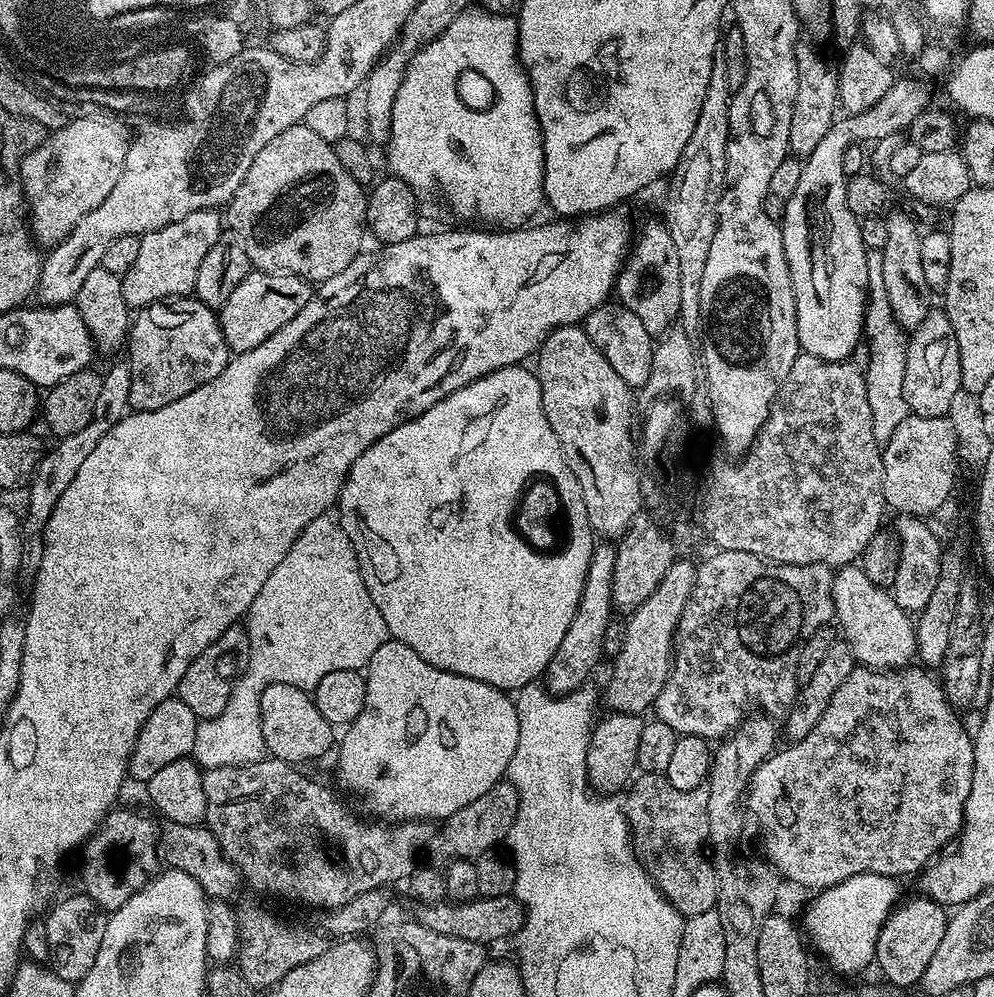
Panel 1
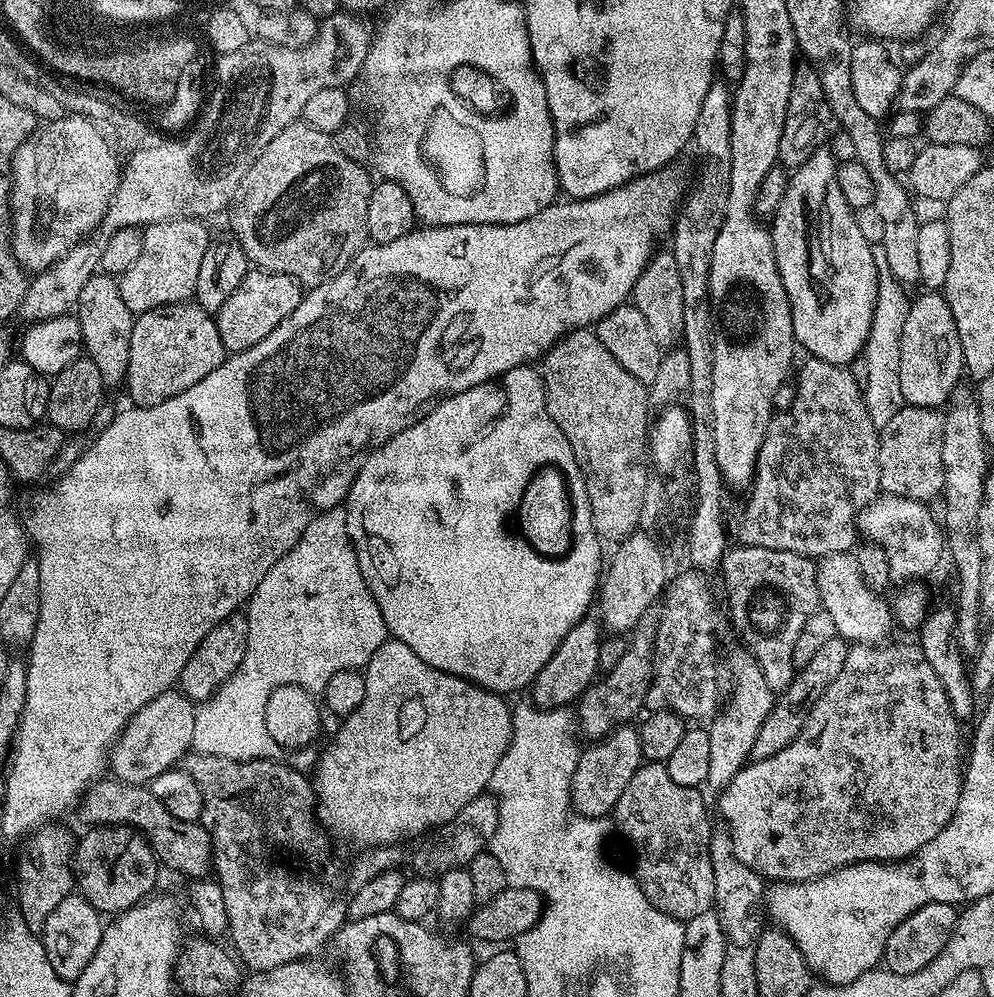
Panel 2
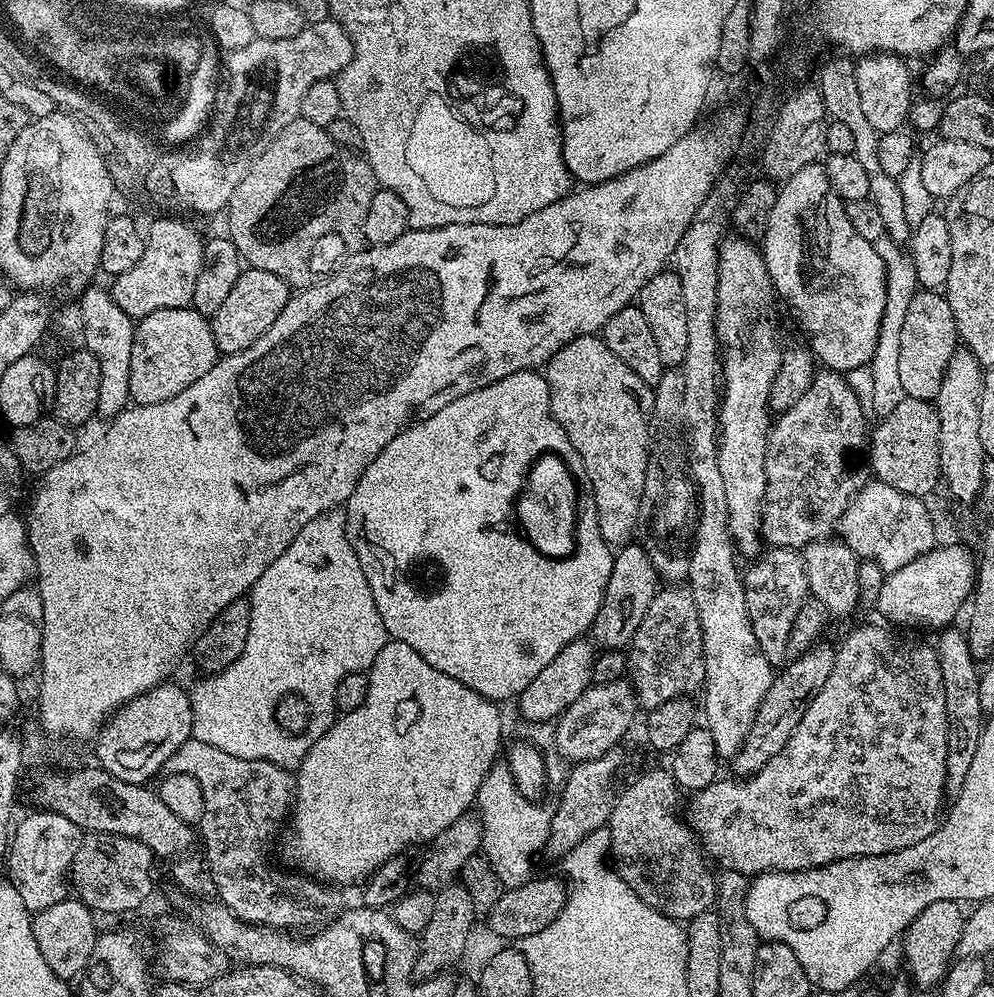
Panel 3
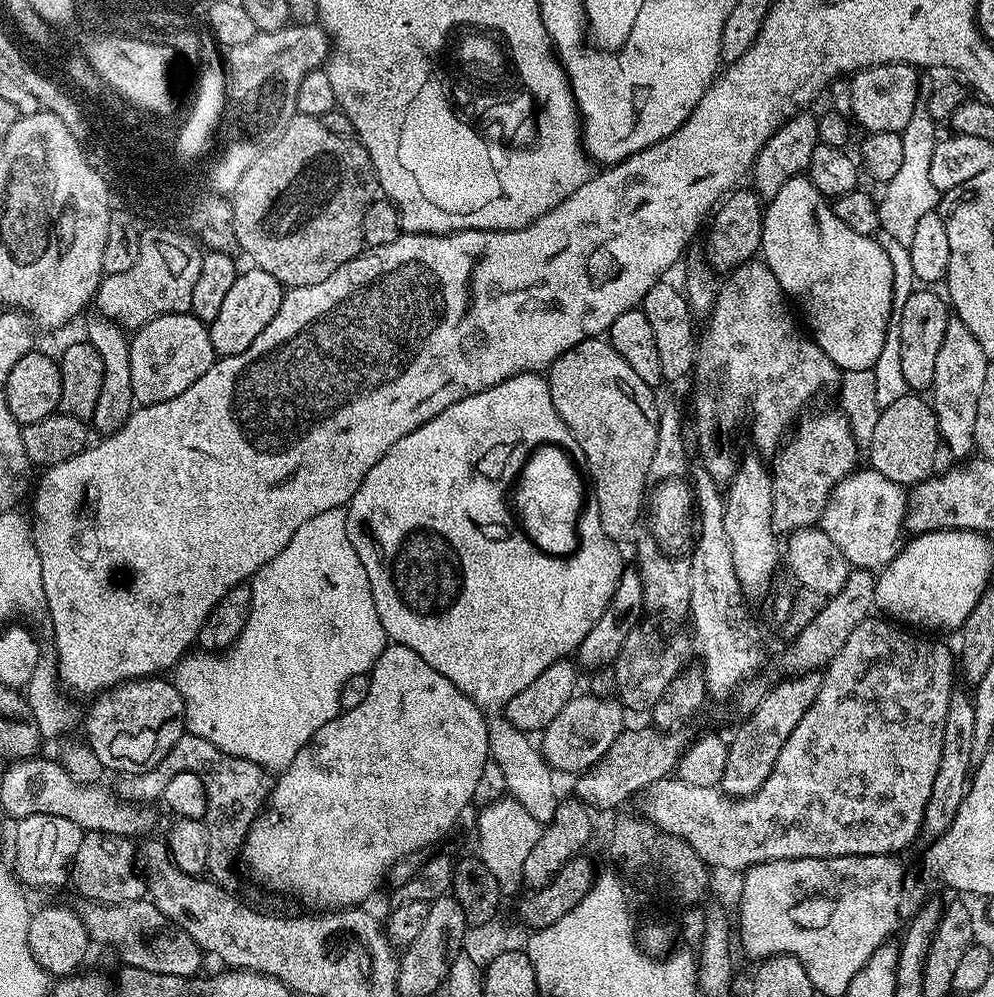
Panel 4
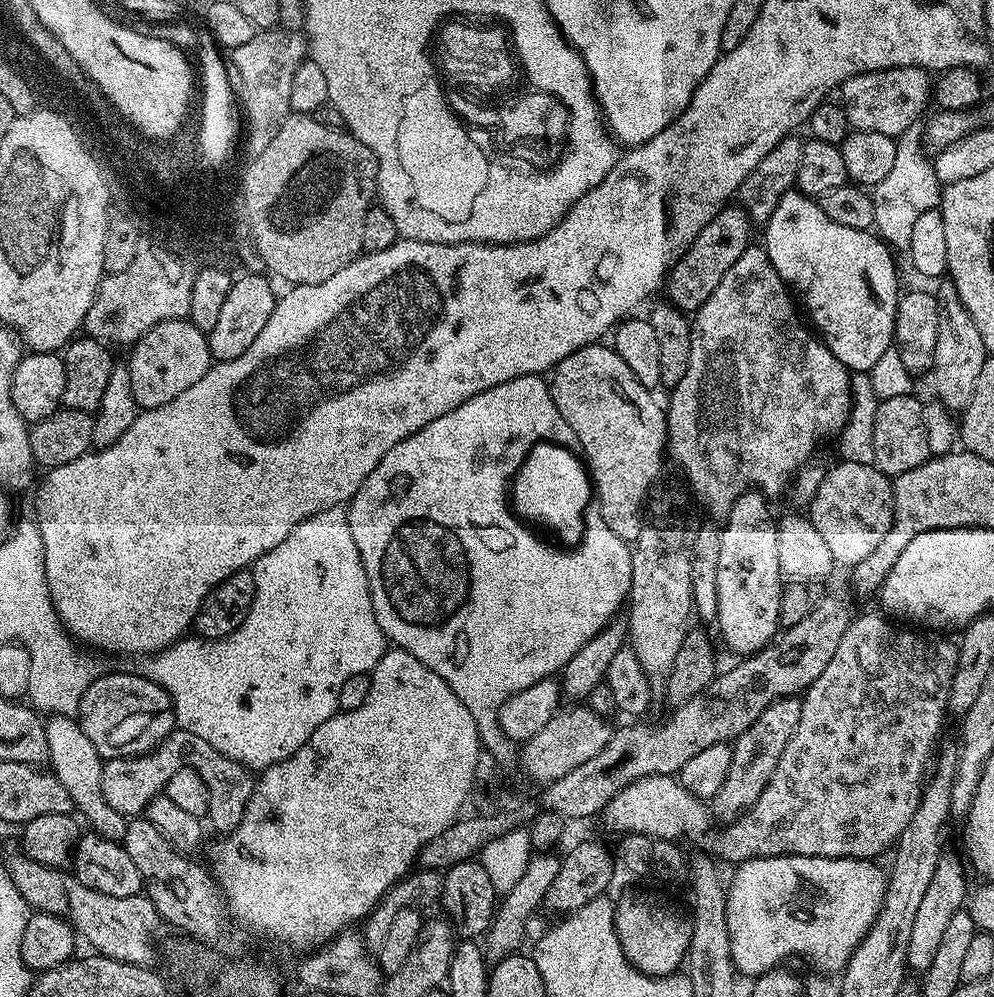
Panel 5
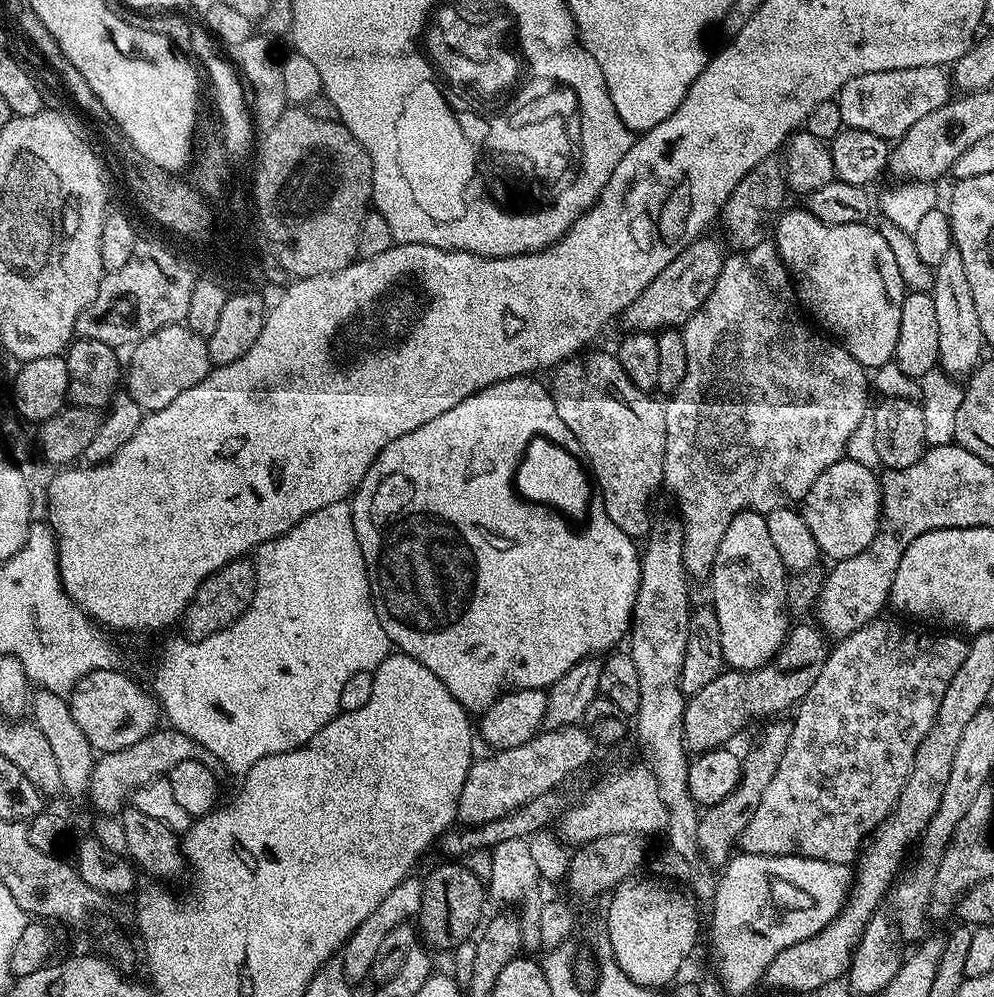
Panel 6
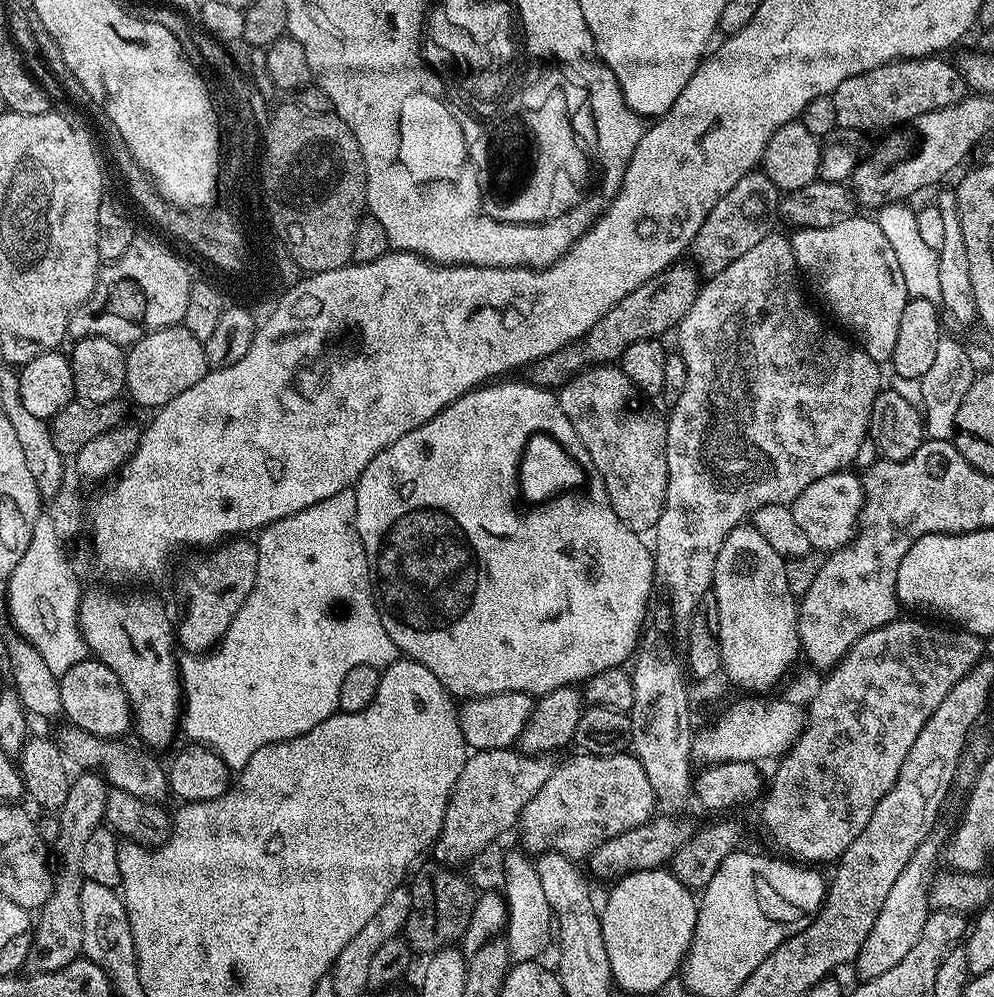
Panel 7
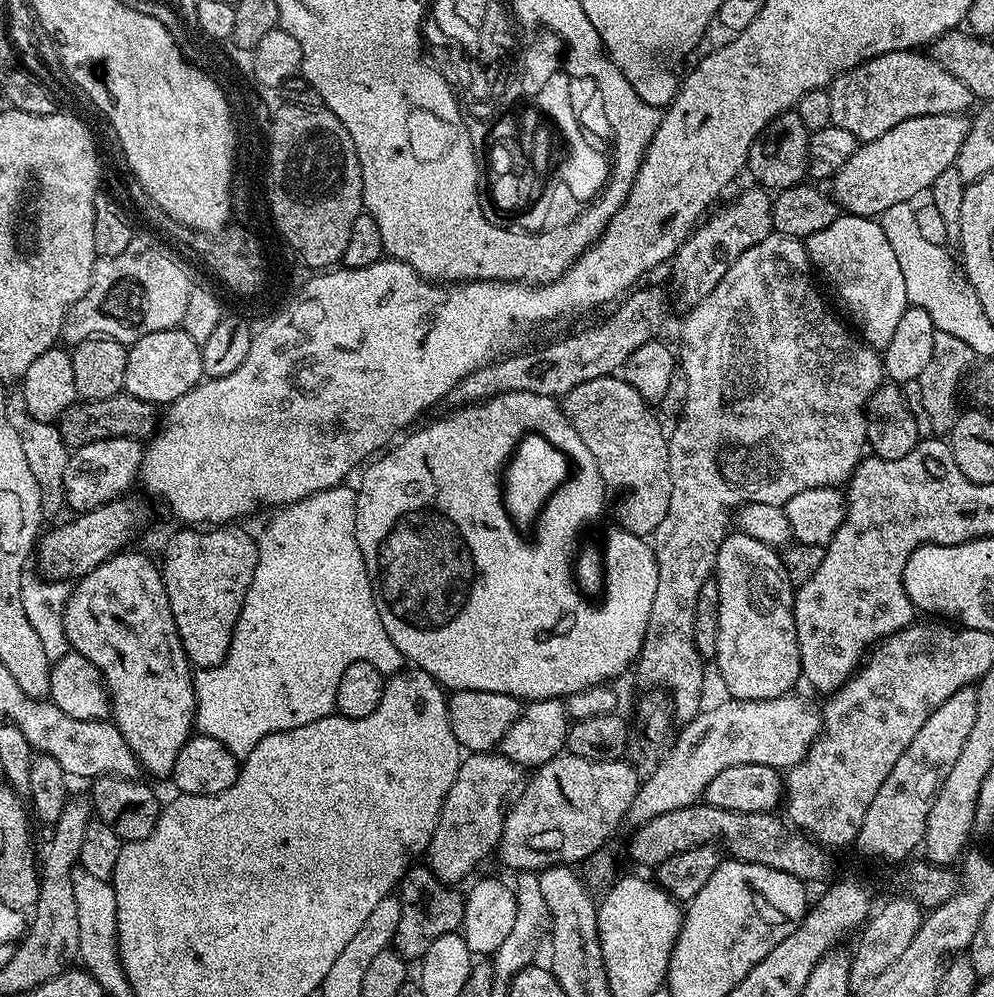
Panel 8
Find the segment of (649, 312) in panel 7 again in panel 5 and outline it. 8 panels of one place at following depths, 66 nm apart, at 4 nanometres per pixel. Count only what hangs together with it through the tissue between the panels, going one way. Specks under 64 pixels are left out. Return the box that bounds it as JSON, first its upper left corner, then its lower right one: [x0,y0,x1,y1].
[667,206,754,314]

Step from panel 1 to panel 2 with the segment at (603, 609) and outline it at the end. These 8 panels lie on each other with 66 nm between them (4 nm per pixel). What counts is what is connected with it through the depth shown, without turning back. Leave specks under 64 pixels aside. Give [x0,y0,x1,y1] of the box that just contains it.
[530,615,602,708]

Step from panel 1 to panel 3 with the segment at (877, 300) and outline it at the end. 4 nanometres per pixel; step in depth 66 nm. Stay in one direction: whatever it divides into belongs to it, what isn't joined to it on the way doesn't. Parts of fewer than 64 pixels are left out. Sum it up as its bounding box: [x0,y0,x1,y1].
[871,234,918,417]

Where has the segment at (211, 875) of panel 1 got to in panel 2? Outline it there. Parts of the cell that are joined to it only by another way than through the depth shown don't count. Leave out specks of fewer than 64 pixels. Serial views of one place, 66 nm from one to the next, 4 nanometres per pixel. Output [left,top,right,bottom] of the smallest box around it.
[82,778,212,879]

